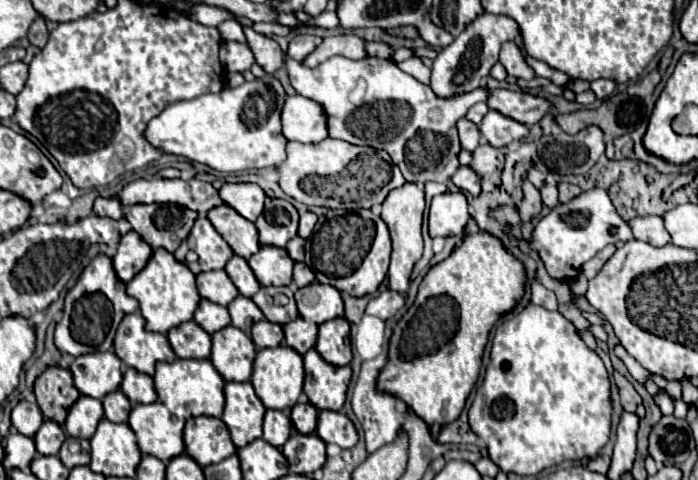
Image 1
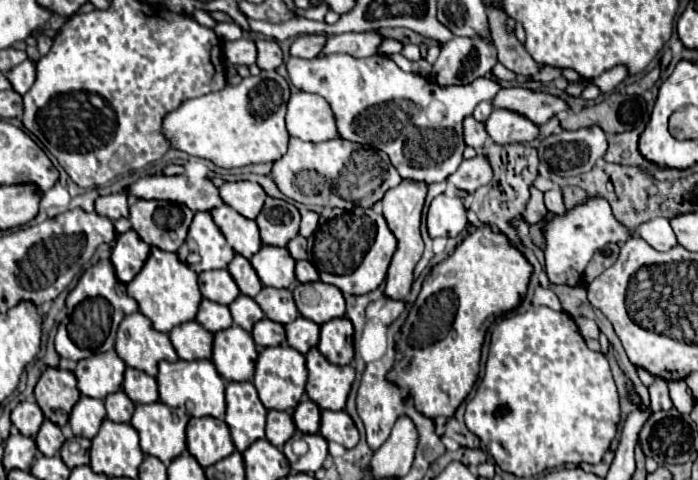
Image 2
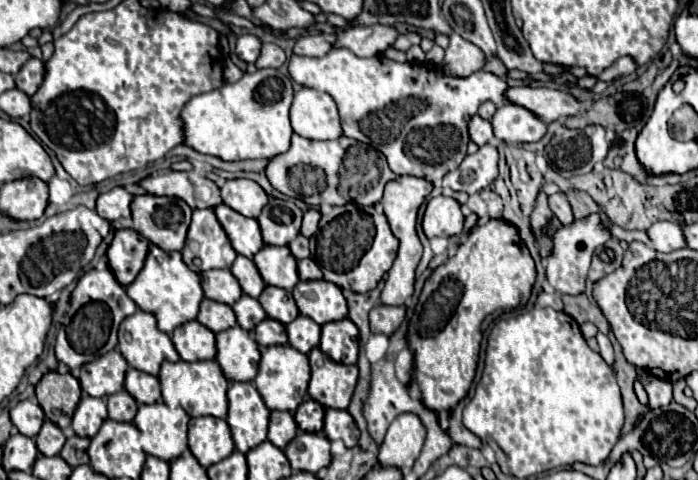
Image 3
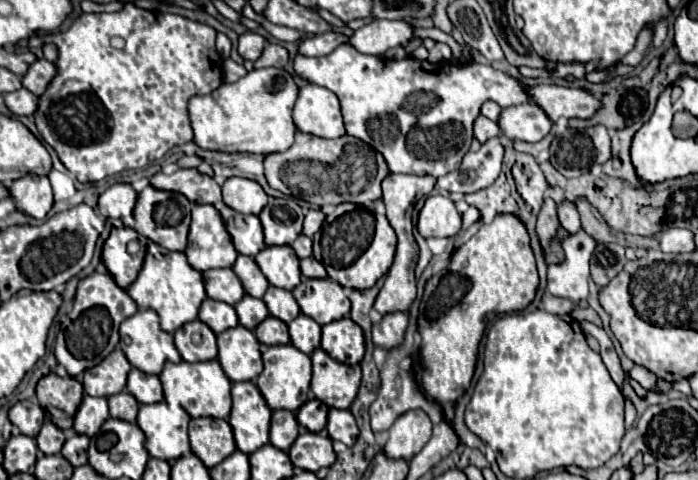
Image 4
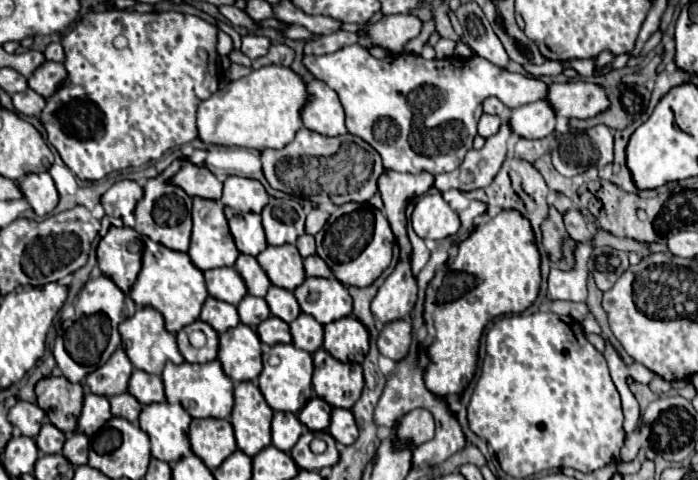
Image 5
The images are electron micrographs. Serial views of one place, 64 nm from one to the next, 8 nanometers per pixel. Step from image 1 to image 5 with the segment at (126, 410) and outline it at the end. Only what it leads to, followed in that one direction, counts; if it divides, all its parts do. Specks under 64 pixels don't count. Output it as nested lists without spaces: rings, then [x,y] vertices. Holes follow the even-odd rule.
[[[124,392],[124,394],[112,396],[108,402],[110,402],[110,412],[112,412],[112,416],[126,418],[128,422],[138,424],[138,414],[140,414],[140,410],[142,410],[142,404],[140,404],[132,394]]]

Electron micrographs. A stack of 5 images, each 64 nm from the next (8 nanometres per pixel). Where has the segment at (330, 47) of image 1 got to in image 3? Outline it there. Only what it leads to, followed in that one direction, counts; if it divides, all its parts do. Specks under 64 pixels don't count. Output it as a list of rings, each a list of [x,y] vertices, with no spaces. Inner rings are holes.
[[[356,26],[338,34],[332,48],[348,48],[356,56],[378,56],[396,38],[398,32],[390,26]]]

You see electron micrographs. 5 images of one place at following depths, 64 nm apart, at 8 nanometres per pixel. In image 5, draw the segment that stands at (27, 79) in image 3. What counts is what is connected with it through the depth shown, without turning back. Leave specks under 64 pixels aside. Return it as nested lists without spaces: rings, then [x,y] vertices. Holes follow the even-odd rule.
[[[44,62],[28,78],[28,86],[34,92],[38,92],[40,96],[48,98],[50,90],[54,90],[54,86],[58,86],[58,82],[62,82],[64,78],[66,78],[66,70],[64,70],[62,64],[58,64],[58,62]]]

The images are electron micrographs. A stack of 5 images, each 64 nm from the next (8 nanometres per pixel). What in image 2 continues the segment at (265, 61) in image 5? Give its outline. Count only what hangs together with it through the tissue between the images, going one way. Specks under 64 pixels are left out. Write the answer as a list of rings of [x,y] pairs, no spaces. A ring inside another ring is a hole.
[[[252,38],[258,50],[258,68],[260,70],[276,70],[282,64],[282,50],[274,40],[260,40],[260,38]]]

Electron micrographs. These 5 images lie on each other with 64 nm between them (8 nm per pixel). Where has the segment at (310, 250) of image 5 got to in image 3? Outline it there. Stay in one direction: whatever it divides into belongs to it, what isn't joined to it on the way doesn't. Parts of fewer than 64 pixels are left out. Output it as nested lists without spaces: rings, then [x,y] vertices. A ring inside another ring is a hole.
[[[298,234],[298,238],[294,238],[294,242],[290,242],[288,248],[292,250],[292,254],[294,254],[298,260],[310,256],[310,250],[308,250],[308,238],[304,238],[302,234]]]

